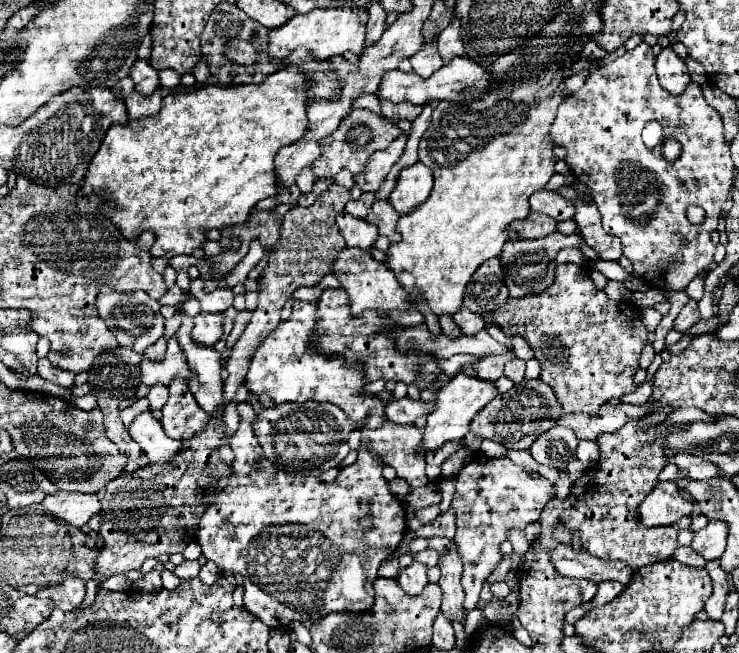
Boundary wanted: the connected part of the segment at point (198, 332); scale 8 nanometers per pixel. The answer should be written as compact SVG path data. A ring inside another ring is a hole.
M204 312L200 316L196 316L196 326L192 330L192 338L198 342L198 344L204 344L204 346L214 346L224 330L224 318L222 314L210 314L210 312Z

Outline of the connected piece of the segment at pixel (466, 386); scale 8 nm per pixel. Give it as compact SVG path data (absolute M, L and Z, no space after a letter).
M456 374L446 386L442 386L438 390L436 396L436 406L434 410L428 414L428 422L422 434L422 444L420 448L416 448L416 454L428 454L438 450L442 444L450 442L450 440L462 440L468 430L470 430L470 422L472 418L488 404L494 400L496 396L496 386L492 382L480 380L480 378L472 378L466 374Z

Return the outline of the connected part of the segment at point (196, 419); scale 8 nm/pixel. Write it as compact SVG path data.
M178 378L170 382L170 398L164 406L164 430L170 438L186 440L188 436L194 436L204 424L208 424L210 414L196 404L196 398L188 390L186 380Z

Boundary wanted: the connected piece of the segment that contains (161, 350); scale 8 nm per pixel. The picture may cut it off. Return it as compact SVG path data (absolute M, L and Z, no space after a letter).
M164 337L156 341L152 346L149 346L144 355L150 360L162 360L167 347L167 341Z

